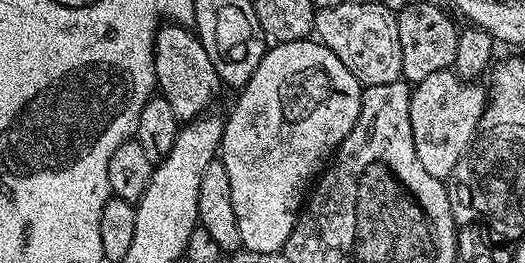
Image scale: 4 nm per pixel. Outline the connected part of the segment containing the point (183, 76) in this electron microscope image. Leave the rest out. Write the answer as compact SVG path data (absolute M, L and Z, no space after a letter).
M165 23L158 28L157 38L153 44L155 59L155 75L160 96L171 103L171 111L175 111L178 122L188 123L206 112L205 109L213 101L219 90L217 72L211 67L211 59L207 51L203 51L203 43L192 28L176 23Z

